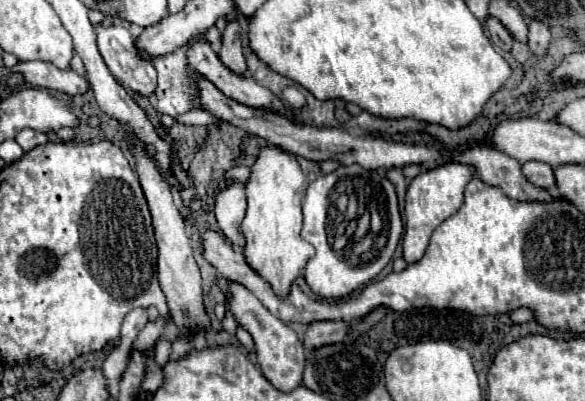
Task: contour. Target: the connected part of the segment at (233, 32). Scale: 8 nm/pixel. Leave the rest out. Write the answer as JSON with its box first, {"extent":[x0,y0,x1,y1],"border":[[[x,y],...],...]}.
{"extent":[219,22,247,76],"border":[[[229,22],[225,32],[223,32],[223,44],[219,50],[219,60],[231,68],[231,72],[243,76],[247,72],[245,56],[243,56],[243,46],[241,46],[241,34],[239,34],[239,24]]]}

